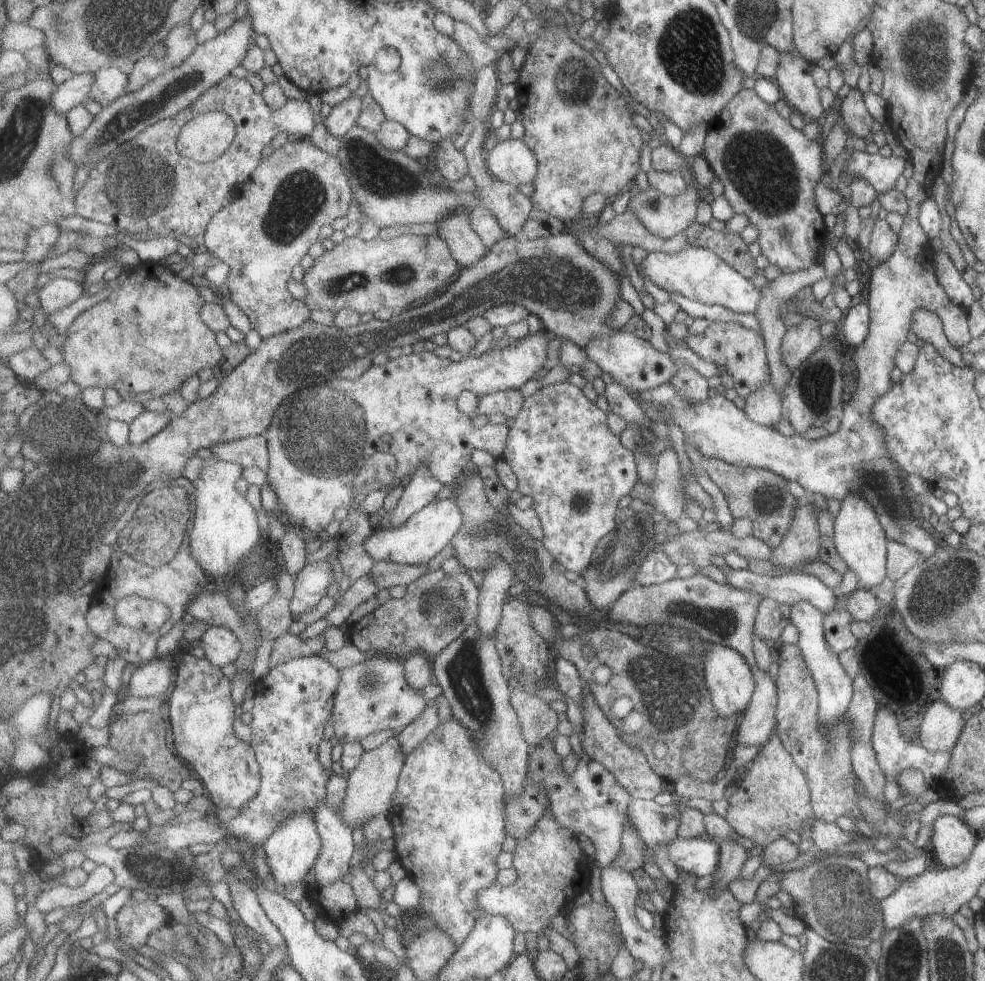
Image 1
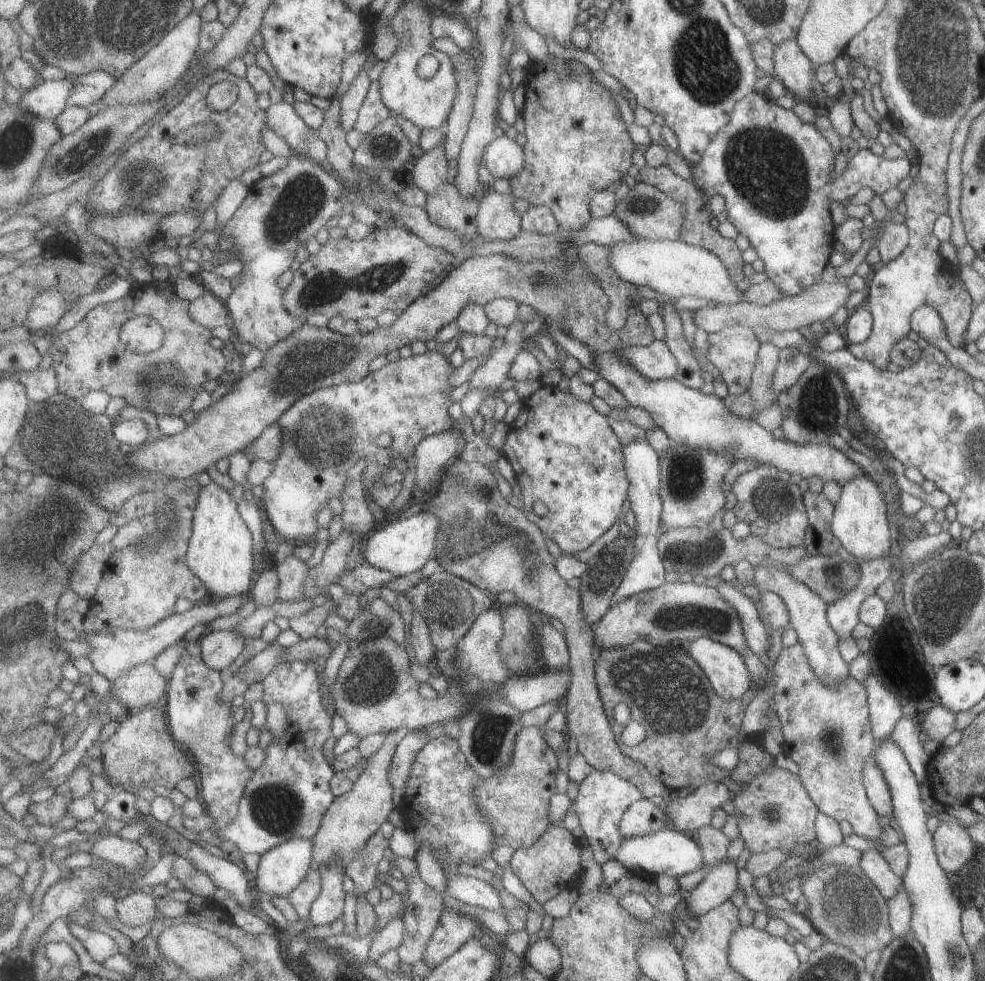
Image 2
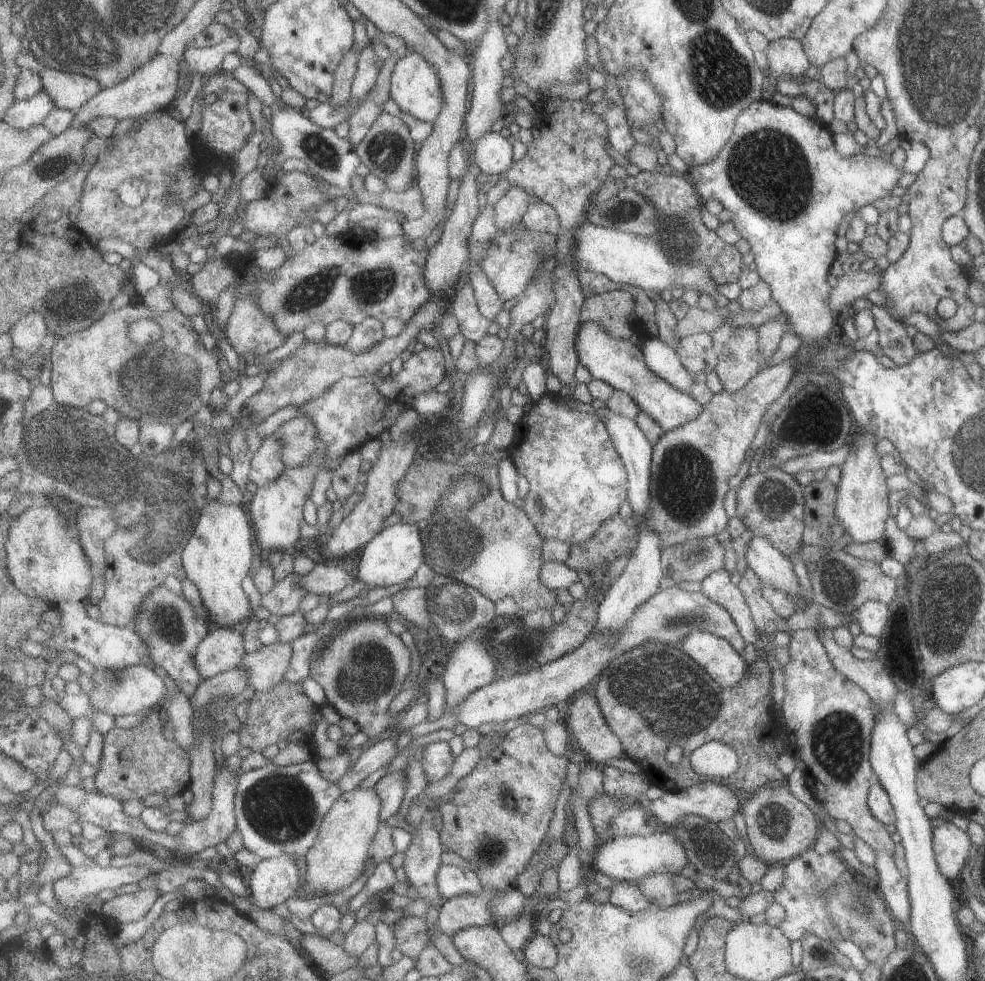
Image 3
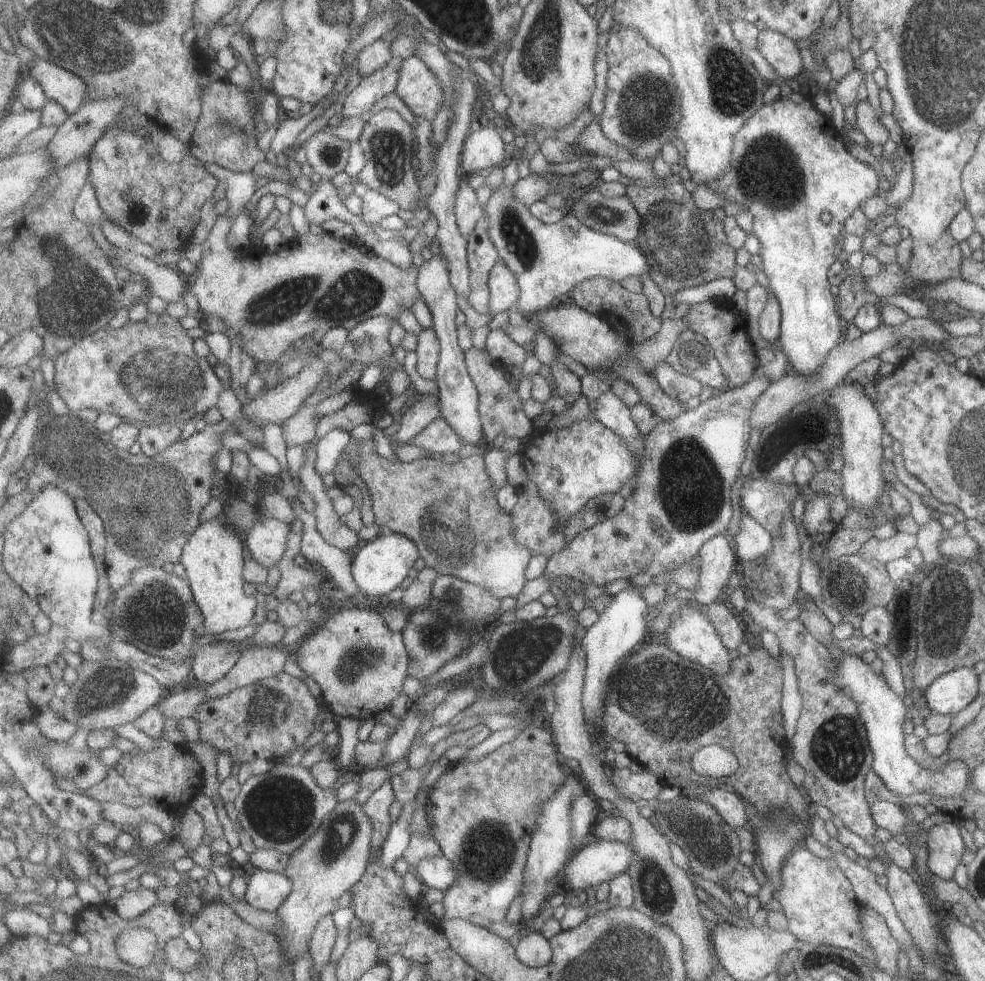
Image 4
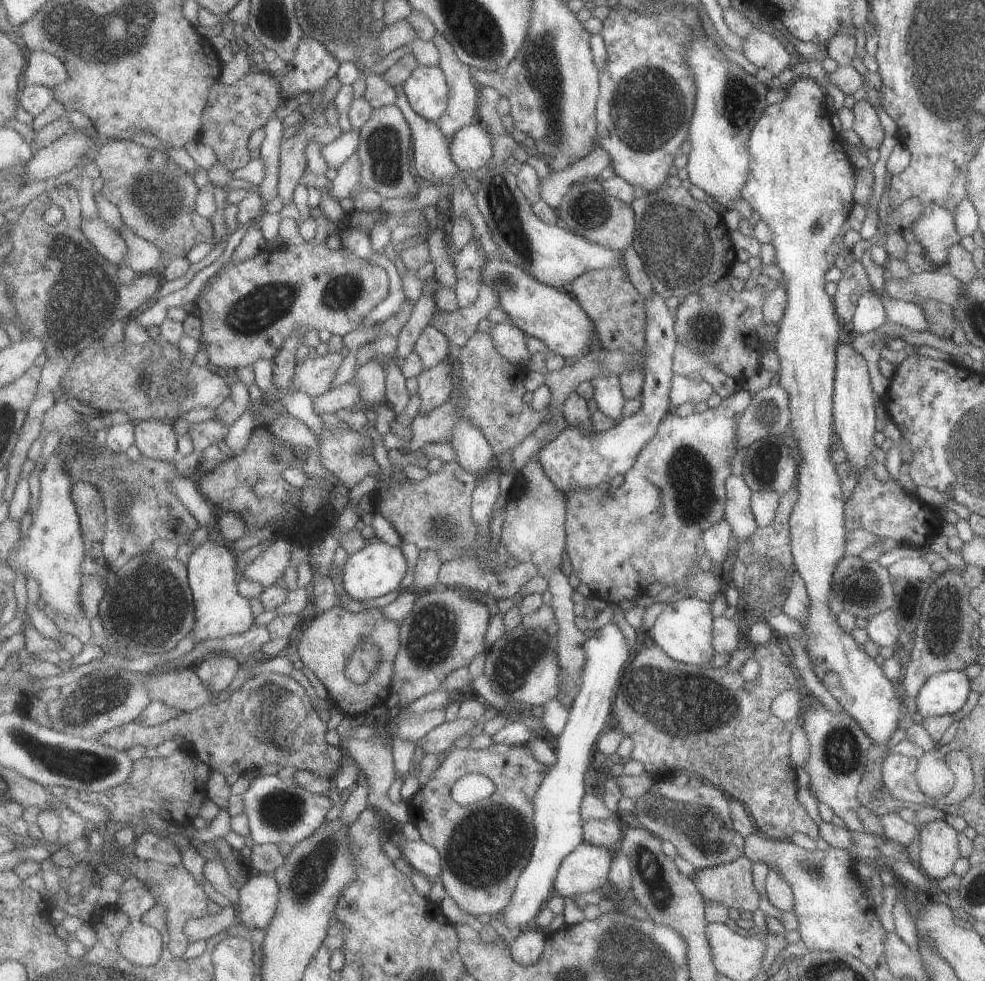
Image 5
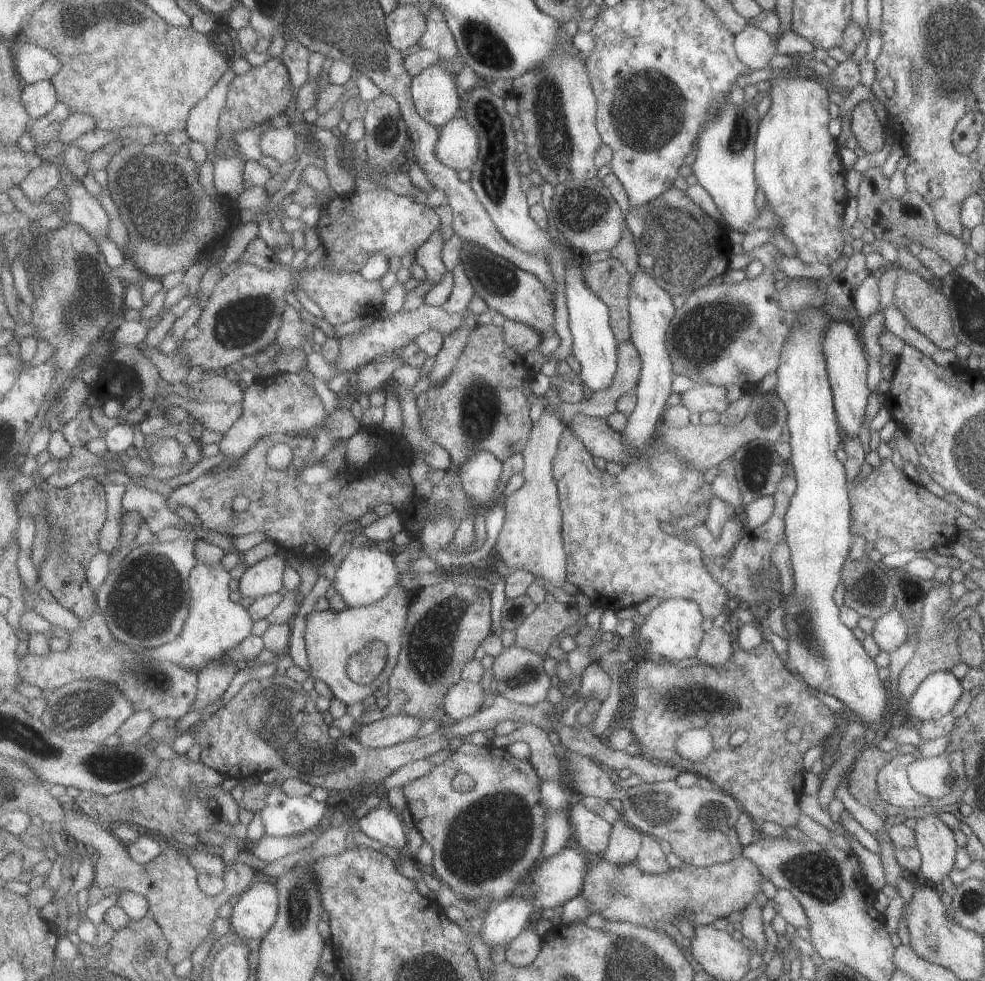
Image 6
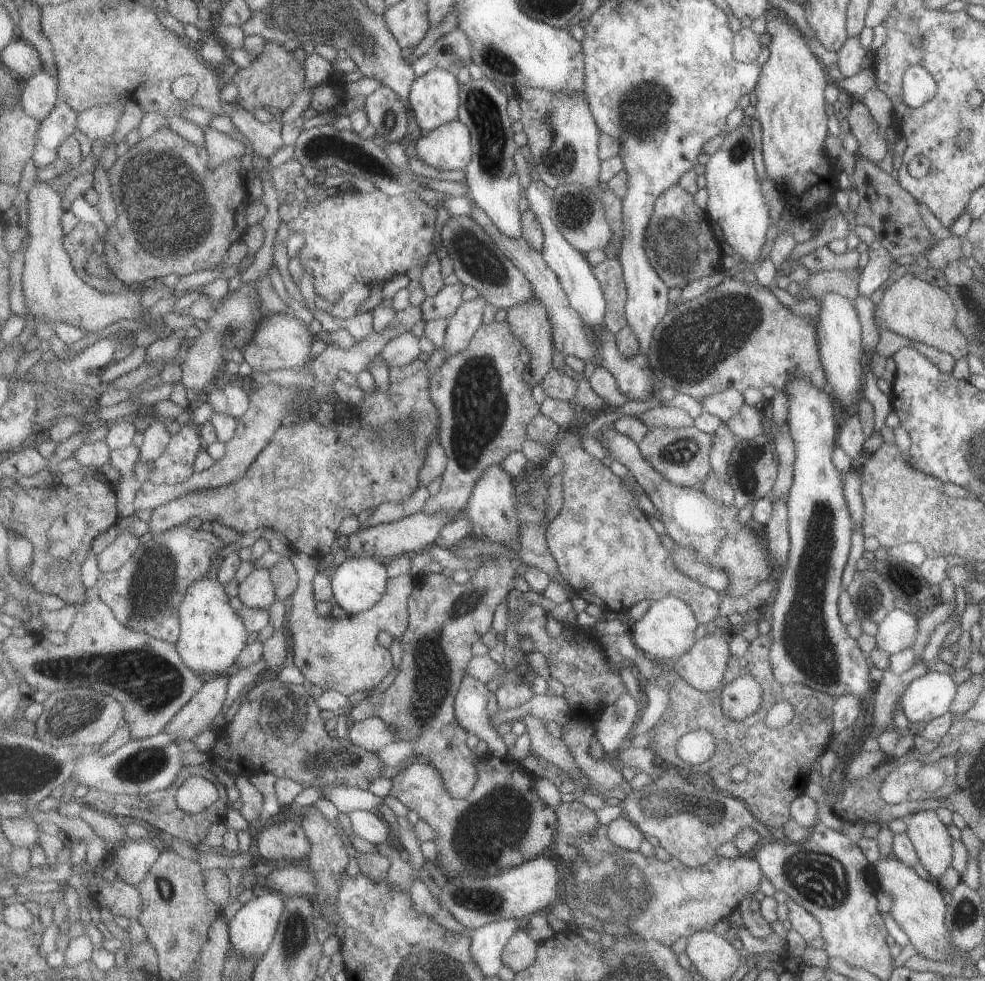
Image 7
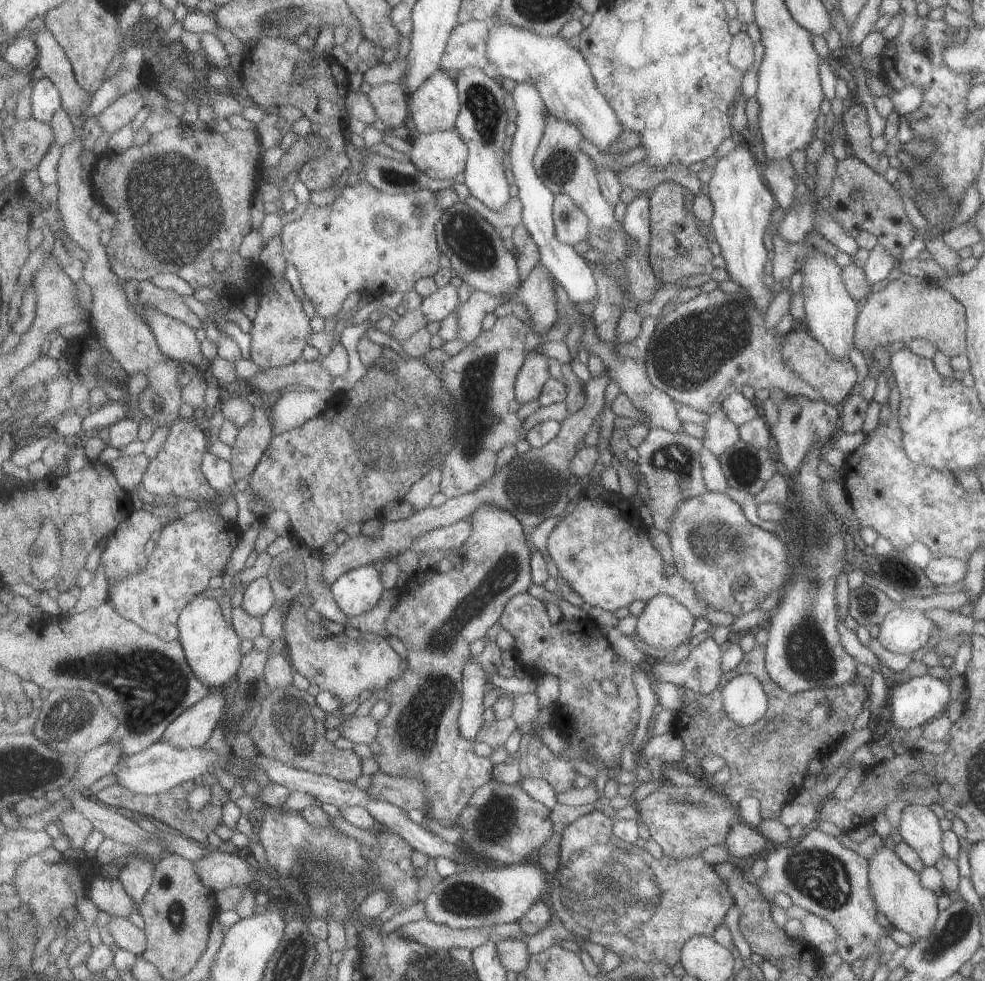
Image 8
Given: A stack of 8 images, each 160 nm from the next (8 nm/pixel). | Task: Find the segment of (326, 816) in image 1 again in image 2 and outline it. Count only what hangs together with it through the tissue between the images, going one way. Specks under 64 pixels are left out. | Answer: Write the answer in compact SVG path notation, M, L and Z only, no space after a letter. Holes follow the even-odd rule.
M335 861L320 870L322 876L322 893L310 908L310 920L312 925L333 924L343 914L345 906L345 893L343 880L345 880L345 868L342 861Z

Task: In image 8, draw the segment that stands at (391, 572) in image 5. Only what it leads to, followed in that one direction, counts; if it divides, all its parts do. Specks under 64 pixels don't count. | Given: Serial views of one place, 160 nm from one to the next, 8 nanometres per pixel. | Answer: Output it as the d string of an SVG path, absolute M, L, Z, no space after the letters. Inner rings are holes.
M376 564L355 568L331 585L337 606L348 617L364 614L378 606L385 590L380 566Z

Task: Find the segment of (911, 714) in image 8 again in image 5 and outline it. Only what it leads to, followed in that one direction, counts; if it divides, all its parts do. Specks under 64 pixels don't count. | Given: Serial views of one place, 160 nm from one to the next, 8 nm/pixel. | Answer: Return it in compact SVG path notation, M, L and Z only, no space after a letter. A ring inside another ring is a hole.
M963 671L932 674L914 696L916 715L921 719L952 715L963 706L969 691L969 680Z

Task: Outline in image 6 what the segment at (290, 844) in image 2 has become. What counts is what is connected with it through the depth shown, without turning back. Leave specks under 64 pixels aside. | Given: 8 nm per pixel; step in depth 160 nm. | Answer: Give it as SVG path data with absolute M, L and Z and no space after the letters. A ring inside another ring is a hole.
M273 879L256 881L233 907L230 930L241 938L262 939L276 924L280 893Z

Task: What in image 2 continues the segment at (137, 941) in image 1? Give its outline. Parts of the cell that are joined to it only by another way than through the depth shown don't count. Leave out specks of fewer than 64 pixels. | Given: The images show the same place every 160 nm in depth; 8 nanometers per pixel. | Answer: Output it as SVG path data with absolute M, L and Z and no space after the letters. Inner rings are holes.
M137 890L126 897L118 899L116 911L118 919L125 926L141 926L157 916L156 895Z

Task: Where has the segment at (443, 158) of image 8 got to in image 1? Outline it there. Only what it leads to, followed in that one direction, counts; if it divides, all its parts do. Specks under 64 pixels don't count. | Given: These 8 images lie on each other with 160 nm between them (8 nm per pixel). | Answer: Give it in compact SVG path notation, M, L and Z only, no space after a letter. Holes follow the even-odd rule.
M507 139L499 141L487 152L488 171L506 183L532 183L538 171L536 154L525 144L523 139Z

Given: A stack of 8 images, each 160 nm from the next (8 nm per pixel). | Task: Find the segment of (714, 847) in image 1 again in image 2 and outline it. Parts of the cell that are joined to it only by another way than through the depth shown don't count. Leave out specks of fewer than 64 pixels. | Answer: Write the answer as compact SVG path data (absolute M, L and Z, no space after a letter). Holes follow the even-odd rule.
M671 827L650 835L637 835L624 841L617 851L615 860L628 870L645 870L651 874L668 874L678 878L703 873L705 870L704 850L692 834Z

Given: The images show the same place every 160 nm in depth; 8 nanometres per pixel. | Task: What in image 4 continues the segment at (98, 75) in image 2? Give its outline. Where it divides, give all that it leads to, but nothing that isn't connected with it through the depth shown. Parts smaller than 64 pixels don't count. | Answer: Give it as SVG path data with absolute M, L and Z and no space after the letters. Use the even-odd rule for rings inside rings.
M41 58L29 69L29 74L42 84L50 100L57 101L70 116L84 103L88 88L78 74Z

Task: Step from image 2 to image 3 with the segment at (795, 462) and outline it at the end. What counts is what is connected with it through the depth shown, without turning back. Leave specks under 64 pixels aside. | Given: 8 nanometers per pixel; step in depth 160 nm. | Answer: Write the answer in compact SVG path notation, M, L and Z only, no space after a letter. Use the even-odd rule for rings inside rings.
M589 321L581 324L579 333L577 333L576 349L580 363L588 369L593 378L604 380L613 388L625 391L630 397L633 397L639 408L643 412L649 413L650 417L654 418L663 427L664 432L680 428L681 425L688 424L689 421L692 421L695 417L699 418L703 414L704 405L699 404L689 392L674 387L664 378L658 377L647 366L642 346L637 346L633 341L627 339L615 338L598 322Z

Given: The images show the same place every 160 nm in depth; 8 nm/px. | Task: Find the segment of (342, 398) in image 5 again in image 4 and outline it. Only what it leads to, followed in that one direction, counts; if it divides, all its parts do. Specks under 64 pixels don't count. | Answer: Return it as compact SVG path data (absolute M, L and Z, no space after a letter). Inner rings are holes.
M318 404L301 407L281 426L283 440L287 444L287 448L295 445L306 445L315 440L319 421Z

